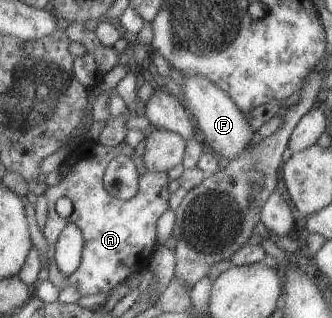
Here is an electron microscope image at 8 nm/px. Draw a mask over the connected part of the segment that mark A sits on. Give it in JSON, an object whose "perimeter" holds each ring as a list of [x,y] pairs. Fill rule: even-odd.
{"perimeter":[[[92,140],[77,143],[72,152],[60,163],[58,174],[61,179],[55,186],[47,186],[43,192],[47,200],[46,223],[42,235],[47,242],[48,281],[60,291],[71,286],[79,296],[107,293],[113,287],[123,283],[127,276],[148,268],[148,262],[156,248],[156,222],[168,209],[166,172],[149,172],[141,157],[134,152],[138,174],[138,189],[129,200],[113,198],[103,186],[103,175],[110,152],[104,146]],[[65,196],[72,204],[69,216],[61,218],[55,212],[57,198]],[[67,224],[75,224],[82,234],[82,252],[79,266],[69,276],[63,276],[54,260],[55,243],[59,233]]]}

